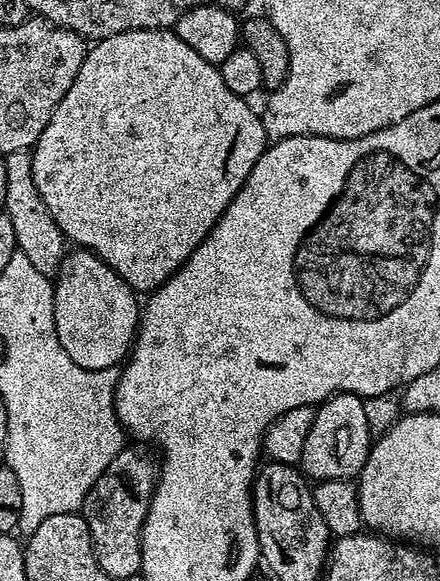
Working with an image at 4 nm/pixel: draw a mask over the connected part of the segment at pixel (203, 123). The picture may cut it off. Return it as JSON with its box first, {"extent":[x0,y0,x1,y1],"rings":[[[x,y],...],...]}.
{"extent":[30,30,268,294],"rings":[[[129,30],[125,34],[113,34],[104,40],[96,40],[88,47],[87,57],[81,62],[81,70],[77,70],[77,78],[73,78],[73,86],[69,86],[65,98],[61,98],[53,118],[49,118],[49,126],[45,126],[41,138],[30,153],[33,181],[41,202],[45,202],[53,222],[72,245],[102,258],[113,271],[121,274],[123,281],[134,288],[136,293],[150,294],[190,258],[197,246],[201,246],[229,202],[233,202],[237,190],[241,190],[241,186],[249,178],[263,149],[268,147],[267,132],[263,129],[260,113],[256,109],[254,112],[247,104],[250,103],[244,97],[233,94],[233,90],[225,86],[218,67],[205,62],[205,58],[201,58],[201,54],[193,50],[193,46],[181,42],[174,30]]]}

